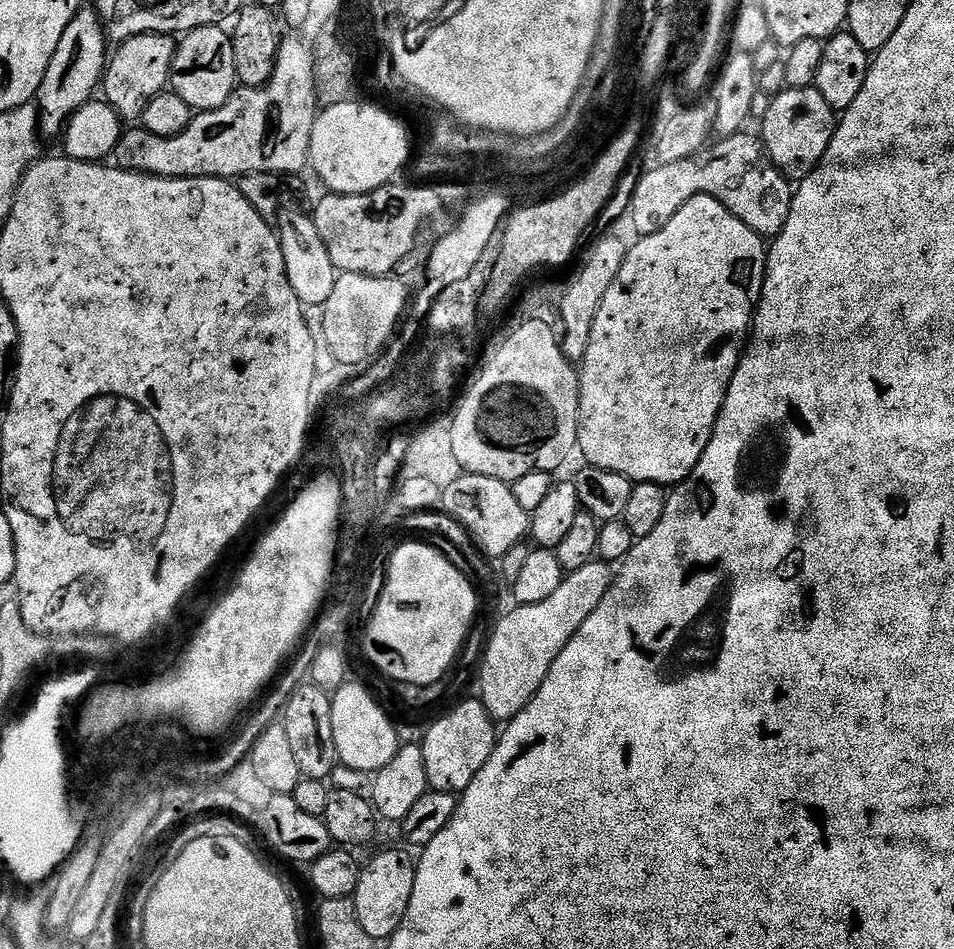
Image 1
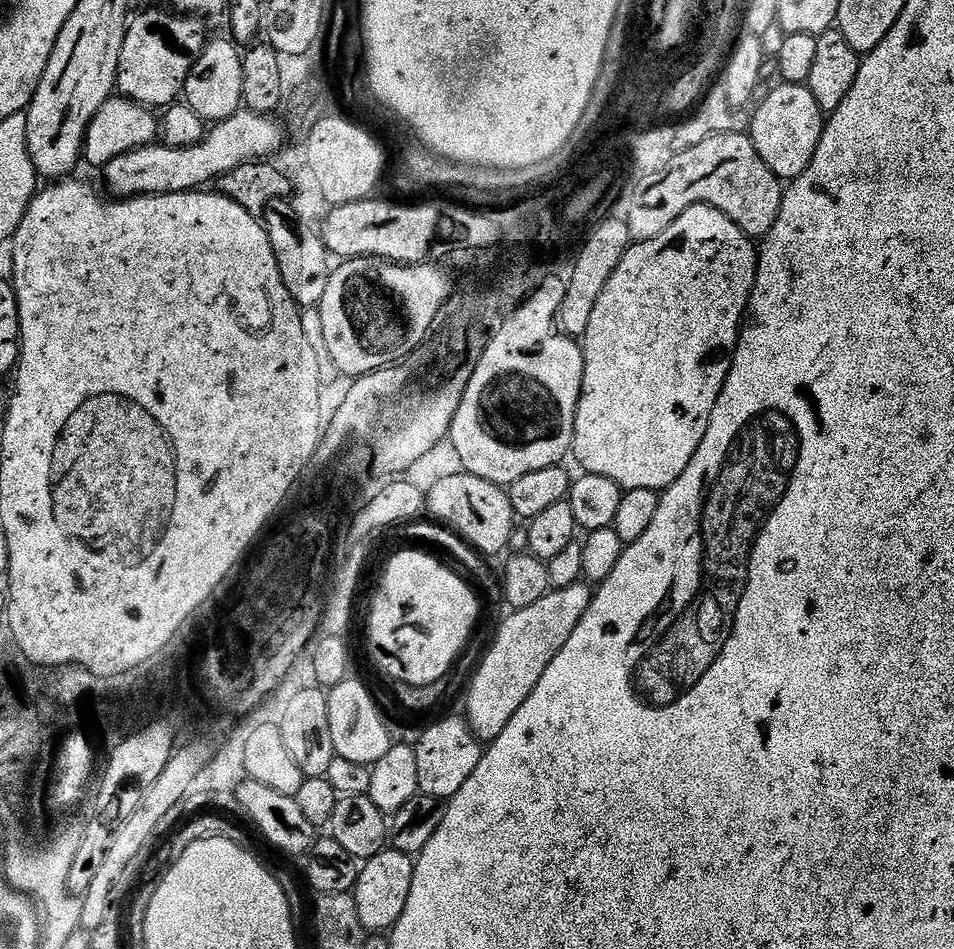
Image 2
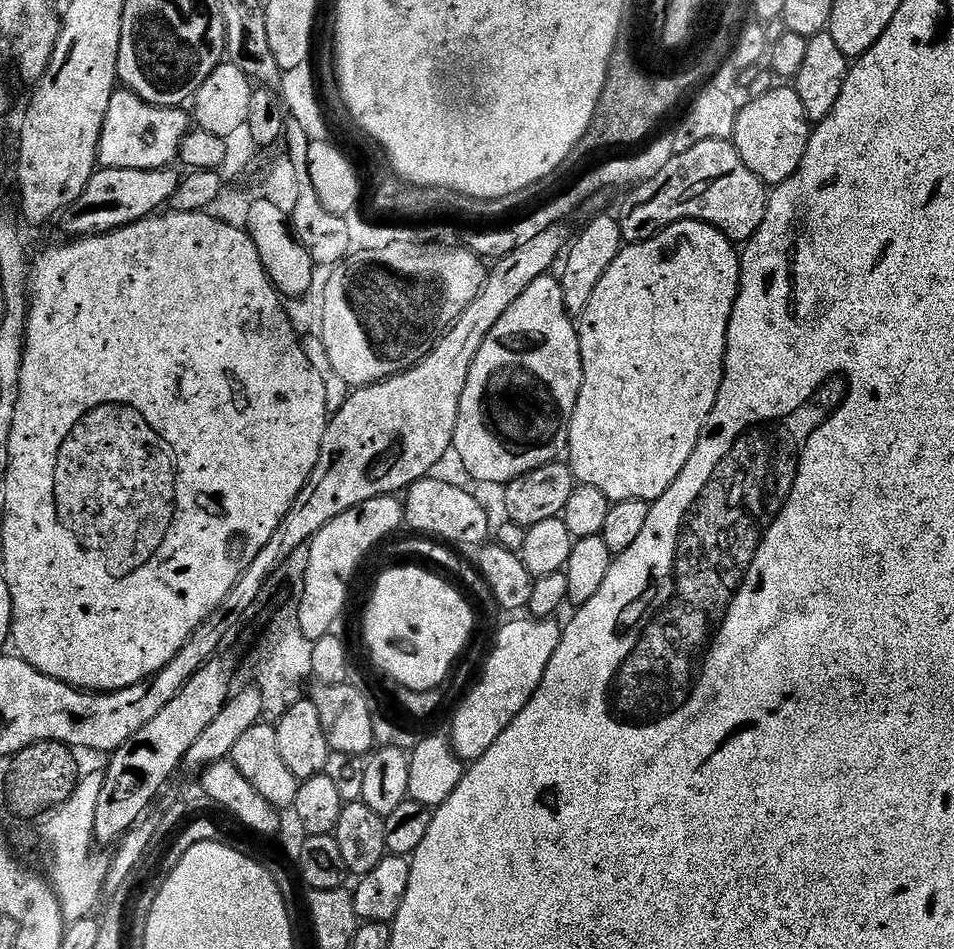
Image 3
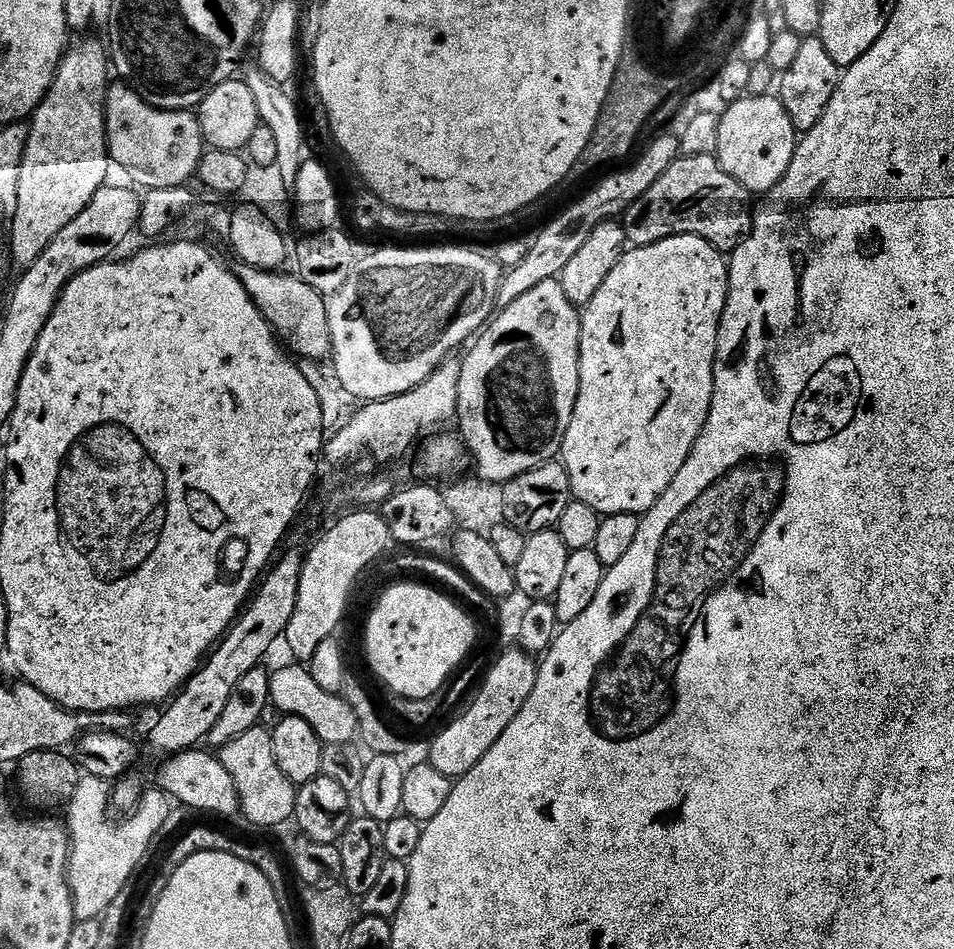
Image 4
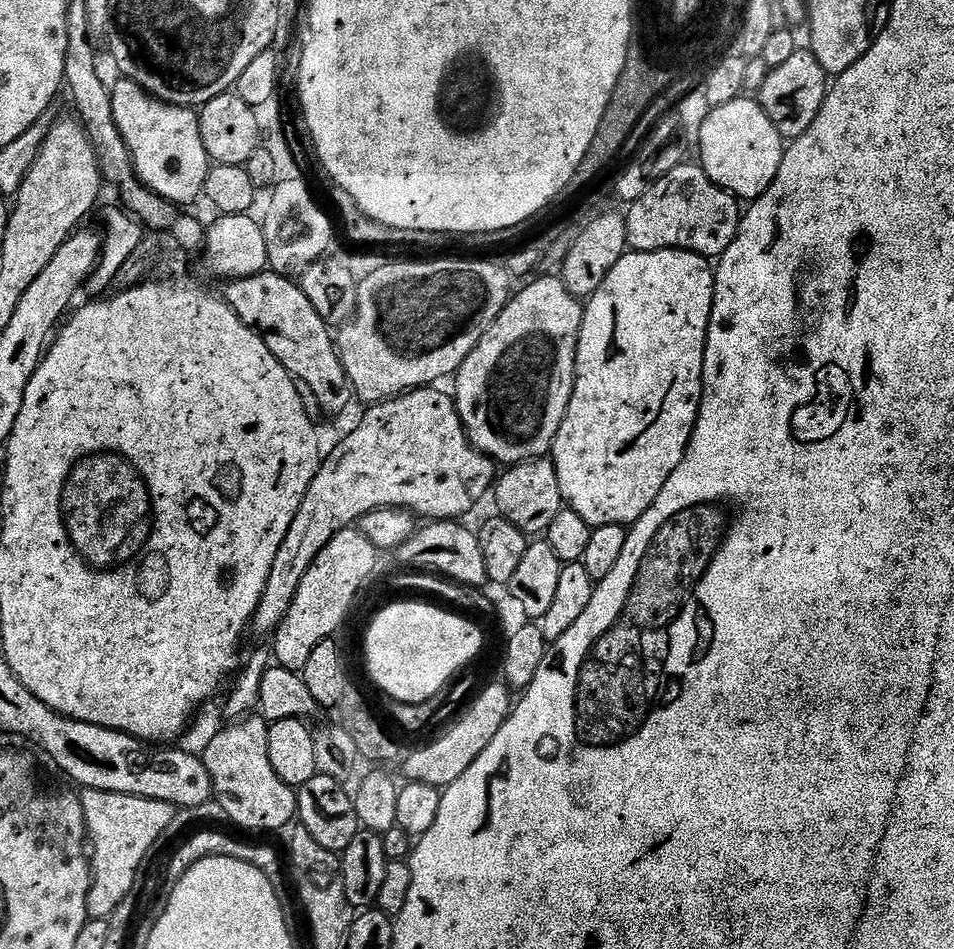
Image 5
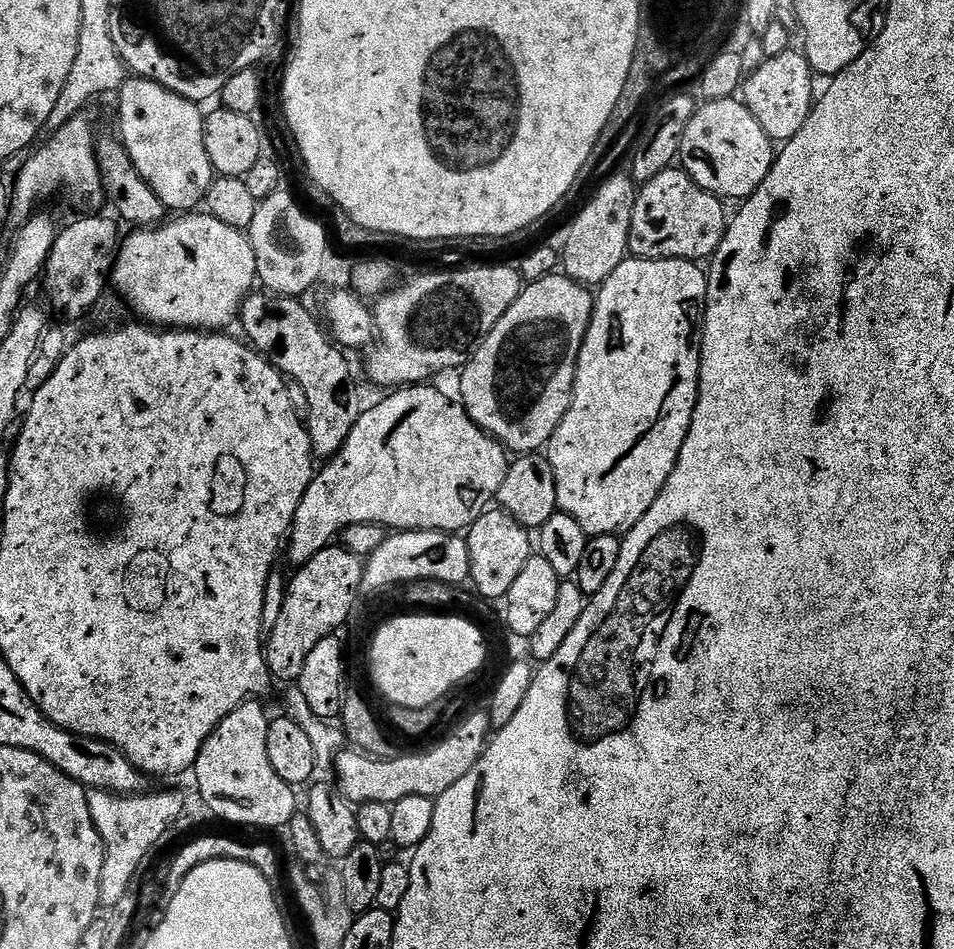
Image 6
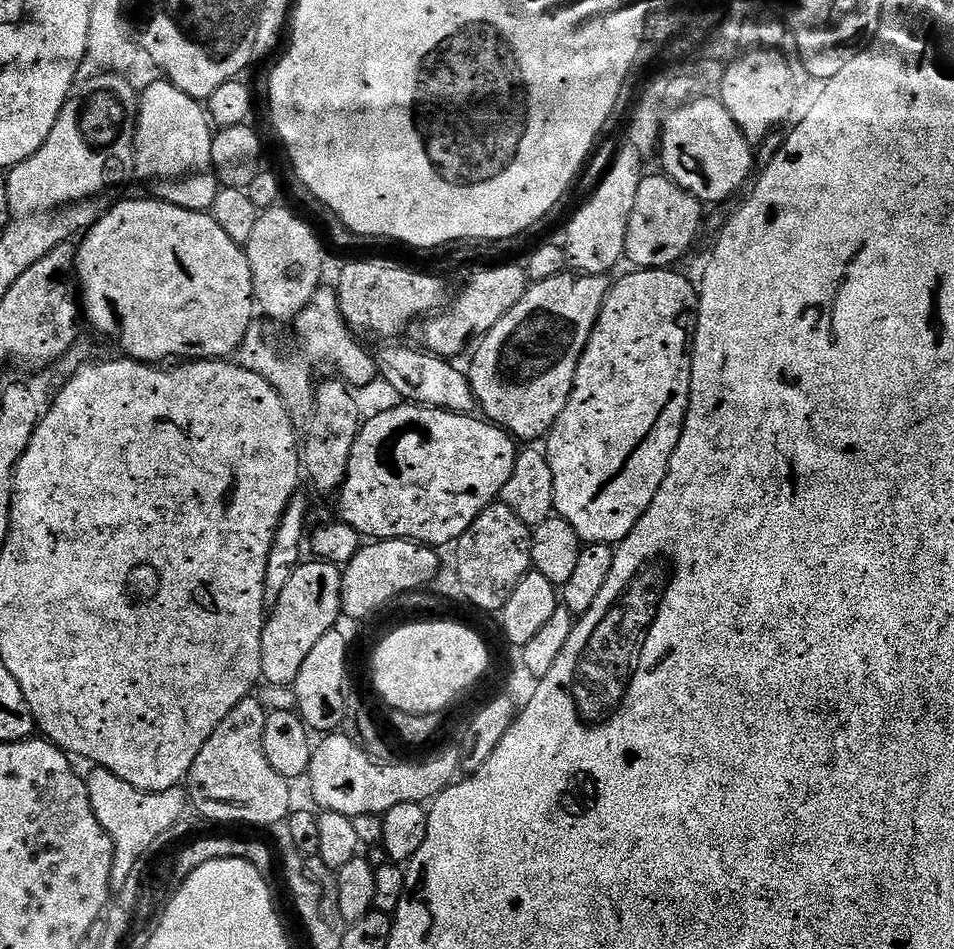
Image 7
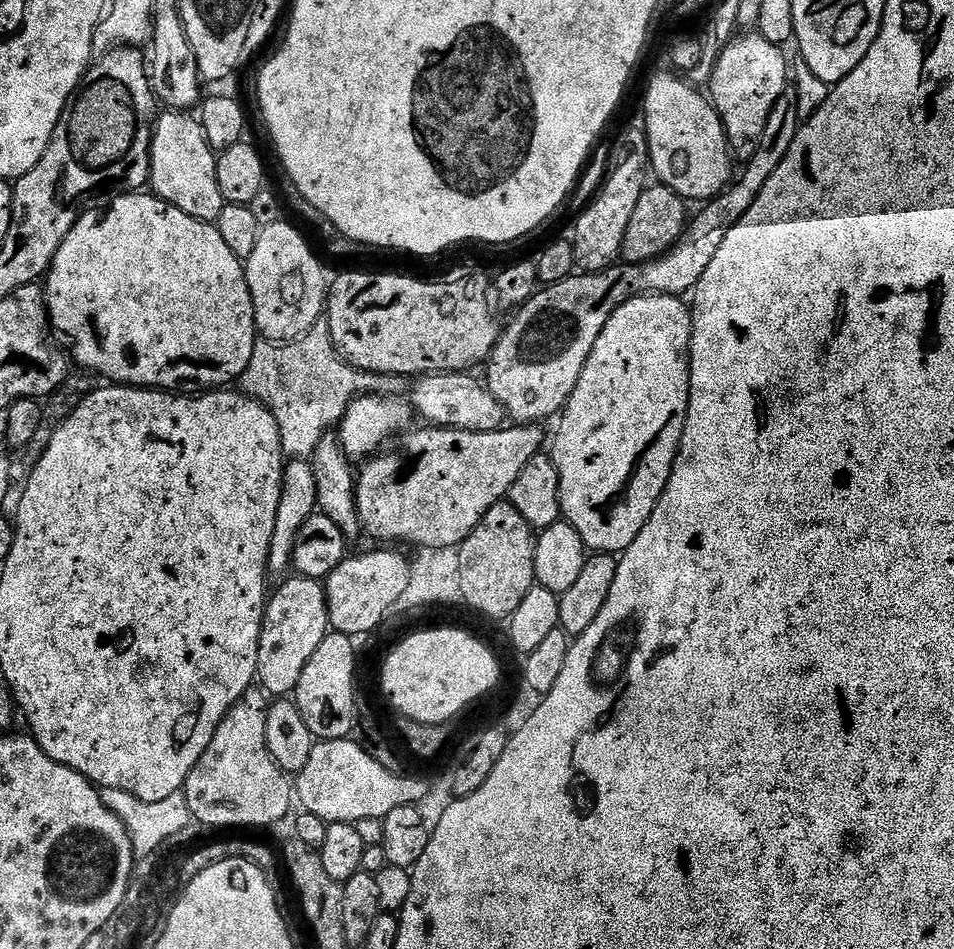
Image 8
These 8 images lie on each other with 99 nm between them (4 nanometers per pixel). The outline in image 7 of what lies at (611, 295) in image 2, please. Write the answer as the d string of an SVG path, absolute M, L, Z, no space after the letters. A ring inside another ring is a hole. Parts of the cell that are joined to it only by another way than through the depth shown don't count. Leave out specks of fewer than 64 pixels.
M671 267L666 268L636 268L628 270L620 281L613 283L608 289L608 297L604 308L600 312L598 322L588 340L586 350L578 362L578 370L574 374L574 386L570 398L566 402L566 410L558 414L551 432L546 437L546 451L550 470L554 470L554 502L556 503L555 515L563 516L564 520L574 526L584 544L611 544L613 546L625 540L638 526L642 514L654 502L654 494L662 486L668 473L670 458L682 438L682 430L688 413L690 402L690 386L692 385L692 343L696 340L696 327L700 313L700 293L695 283L691 284L680 272L672 272Z

